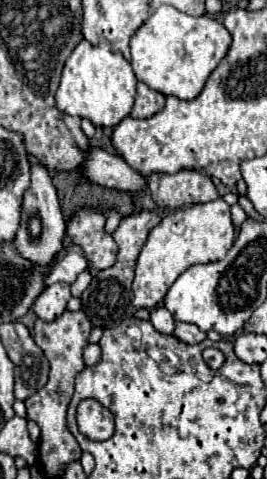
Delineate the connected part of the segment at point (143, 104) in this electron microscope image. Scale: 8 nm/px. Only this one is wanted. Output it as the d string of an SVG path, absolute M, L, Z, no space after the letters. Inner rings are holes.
M138 82L138 92L136 92L136 100L134 100L134 108L130 112L132 118L148 118L154 116L156 112L160 112L164 108L164 94L150 90L144 82Z

